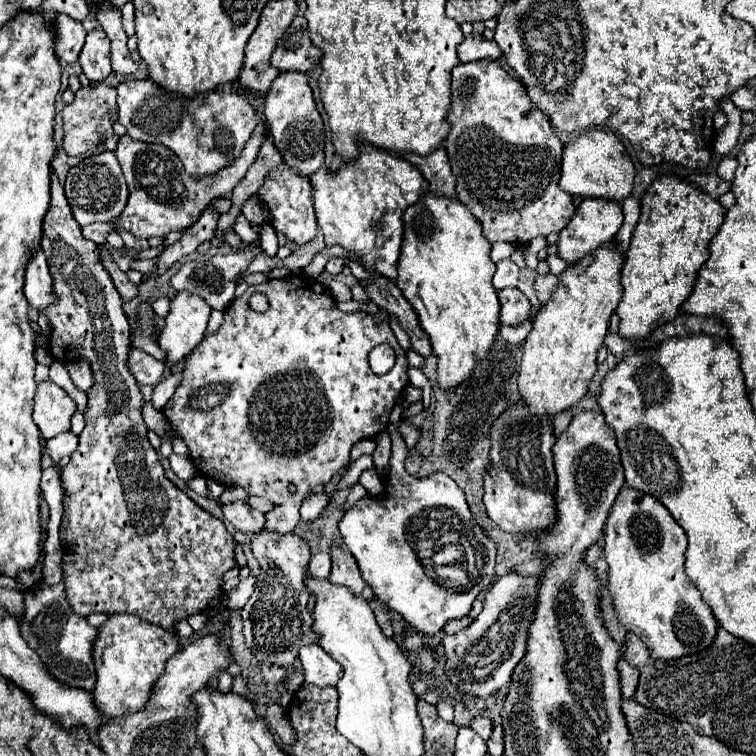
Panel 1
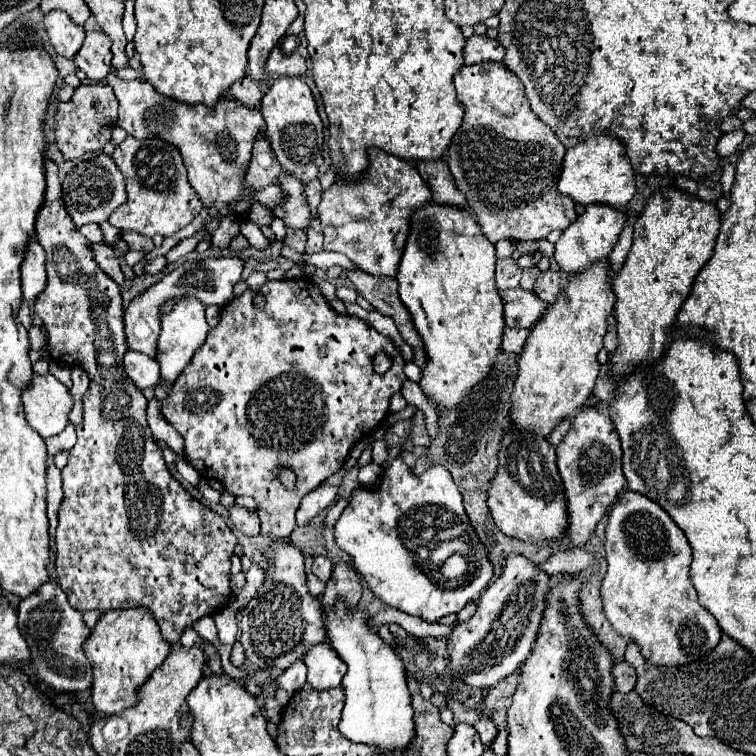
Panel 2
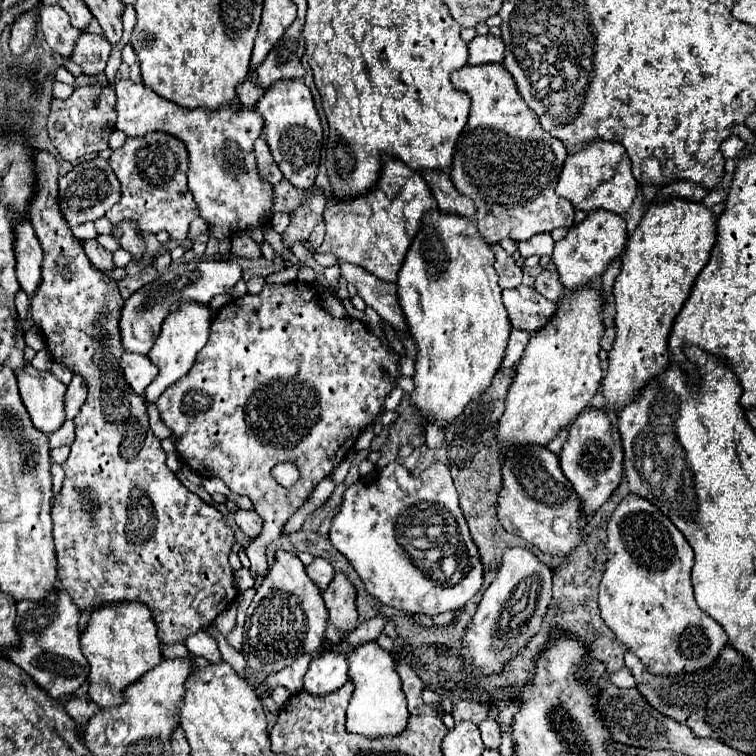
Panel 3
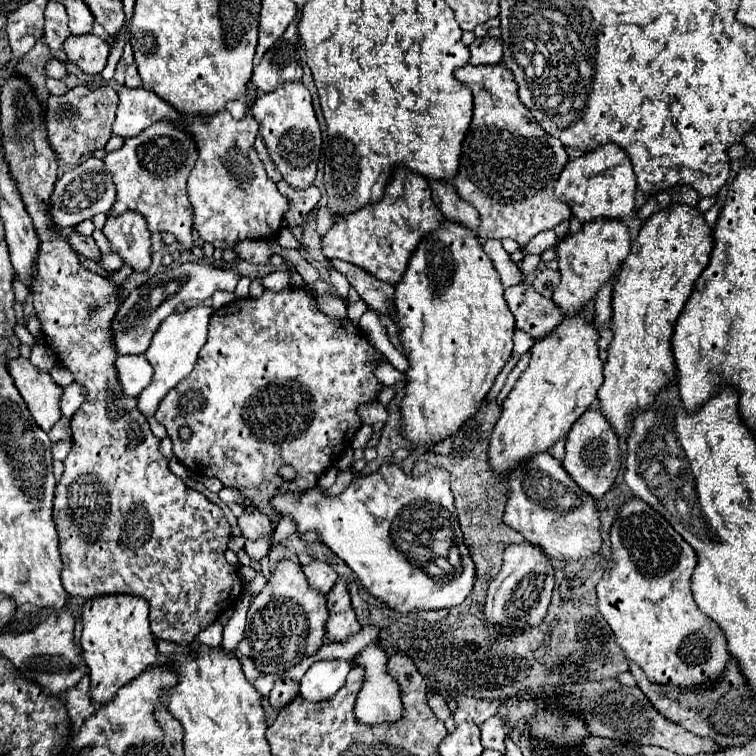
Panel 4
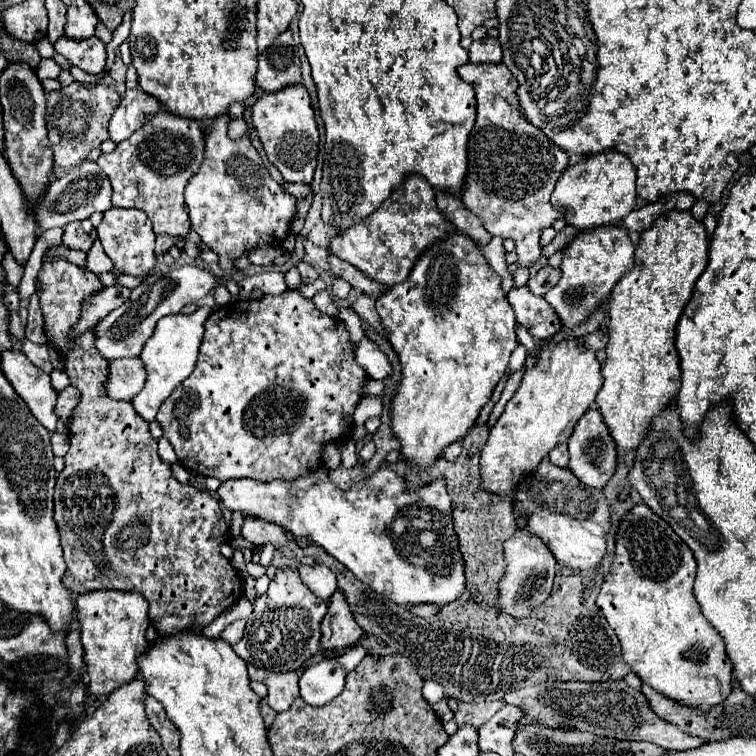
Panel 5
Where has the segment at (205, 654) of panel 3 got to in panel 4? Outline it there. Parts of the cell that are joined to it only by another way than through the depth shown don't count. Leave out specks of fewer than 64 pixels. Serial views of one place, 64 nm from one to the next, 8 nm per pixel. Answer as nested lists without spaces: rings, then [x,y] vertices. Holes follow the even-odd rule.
[[[212,622],[212,626],[208,626],[208,630],[204,630],[204,632],[200,632],[198,636],[196,636],[196,642],[200,642],[200,644],[208,644],[208,646],[212,646],[212,648],[216,648],[216,646],[220,646],[220,642],[222,642],[222,622]]]

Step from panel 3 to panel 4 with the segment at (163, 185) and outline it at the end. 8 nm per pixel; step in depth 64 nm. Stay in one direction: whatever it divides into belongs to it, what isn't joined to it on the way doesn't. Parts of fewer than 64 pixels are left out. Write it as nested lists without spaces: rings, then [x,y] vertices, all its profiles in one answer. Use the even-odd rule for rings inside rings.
[[[172,120],[154,122],[138,136],[126,138],[120,150],[110,152],[104,158],[104,166],[116,184],[116,202],[110,212],[140,212],[146,218],[150,232],[172,232],[184,249],[192,251],[192,206],[186,196],[186,180],[196,160],[198,152],[194,138],[184,126]]]

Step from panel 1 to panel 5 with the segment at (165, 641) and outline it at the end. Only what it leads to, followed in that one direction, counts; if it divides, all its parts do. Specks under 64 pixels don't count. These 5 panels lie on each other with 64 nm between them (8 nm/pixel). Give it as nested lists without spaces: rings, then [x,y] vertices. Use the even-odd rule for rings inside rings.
[[[94,590],[76,596],[78,622],[82,632],[84,660],[90,676],[88,690],[96,696],[106,696],[122,684],[130,682],[136,672],[136,656],[148,646],[148,602],[136,592]]]

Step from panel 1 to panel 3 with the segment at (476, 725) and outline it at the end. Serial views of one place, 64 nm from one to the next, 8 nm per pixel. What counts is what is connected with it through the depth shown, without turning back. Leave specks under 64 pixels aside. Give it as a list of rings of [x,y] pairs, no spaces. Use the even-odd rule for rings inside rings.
[[[488,718],[484,722],[478,724],[480,732],[482,732],[482,742],[486,748],[498,748],[500,740],[502,740],[502,730],[500,724],[494,718]]]

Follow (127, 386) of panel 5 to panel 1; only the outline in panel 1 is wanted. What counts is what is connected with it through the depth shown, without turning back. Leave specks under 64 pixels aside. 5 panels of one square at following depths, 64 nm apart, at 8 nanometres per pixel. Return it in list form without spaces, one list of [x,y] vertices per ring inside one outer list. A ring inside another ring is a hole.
[[[132,350],[128,354],[128,368],[132,372],[132,376],[136,378],[136,382],[140,386],[146,386],[146,384],[158,384],[164,376],[164,364],[158,362],[156,358],[148,356],[146,352],[142,350]]]

